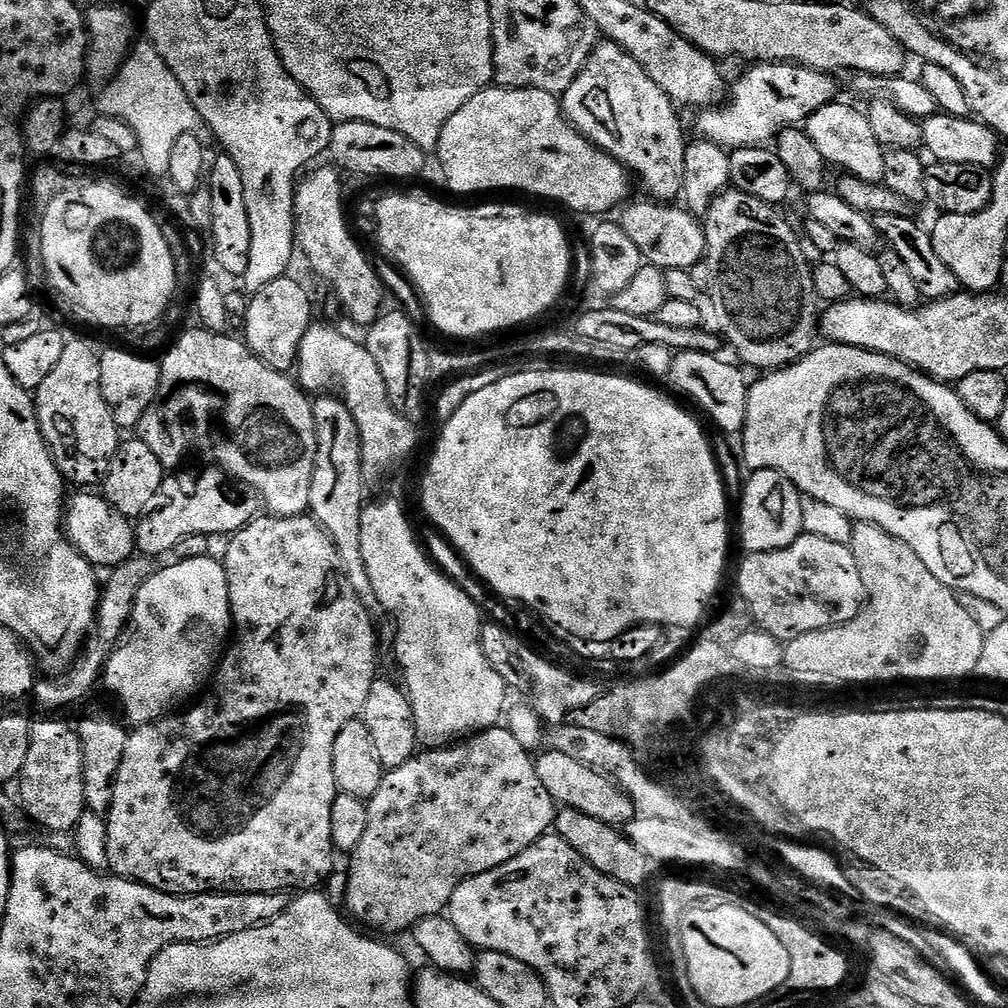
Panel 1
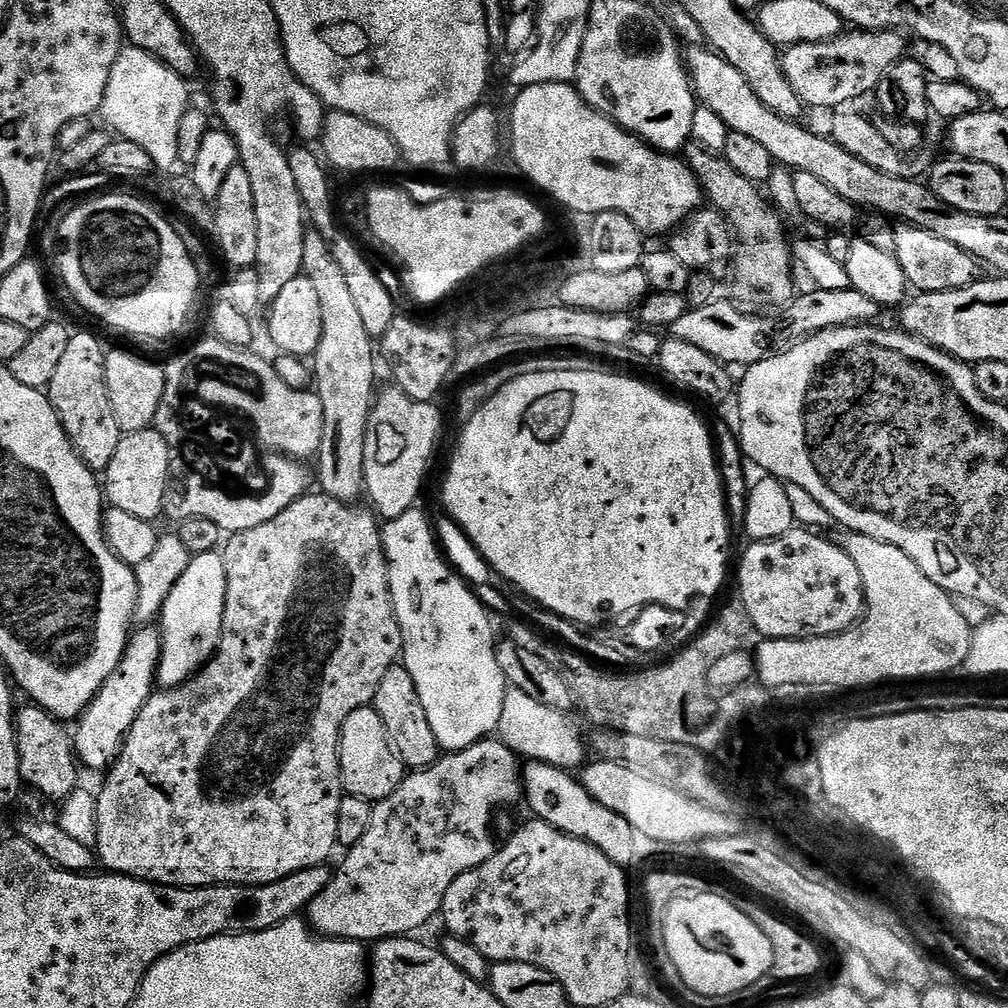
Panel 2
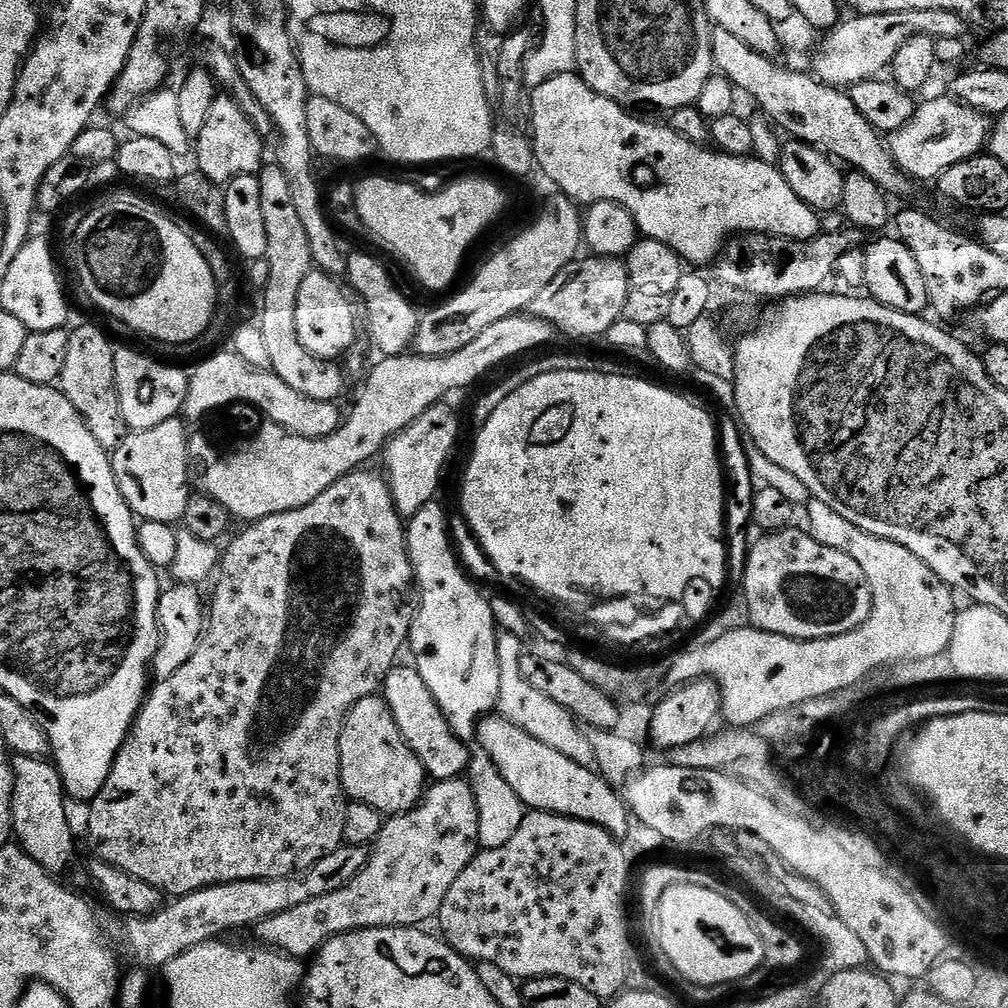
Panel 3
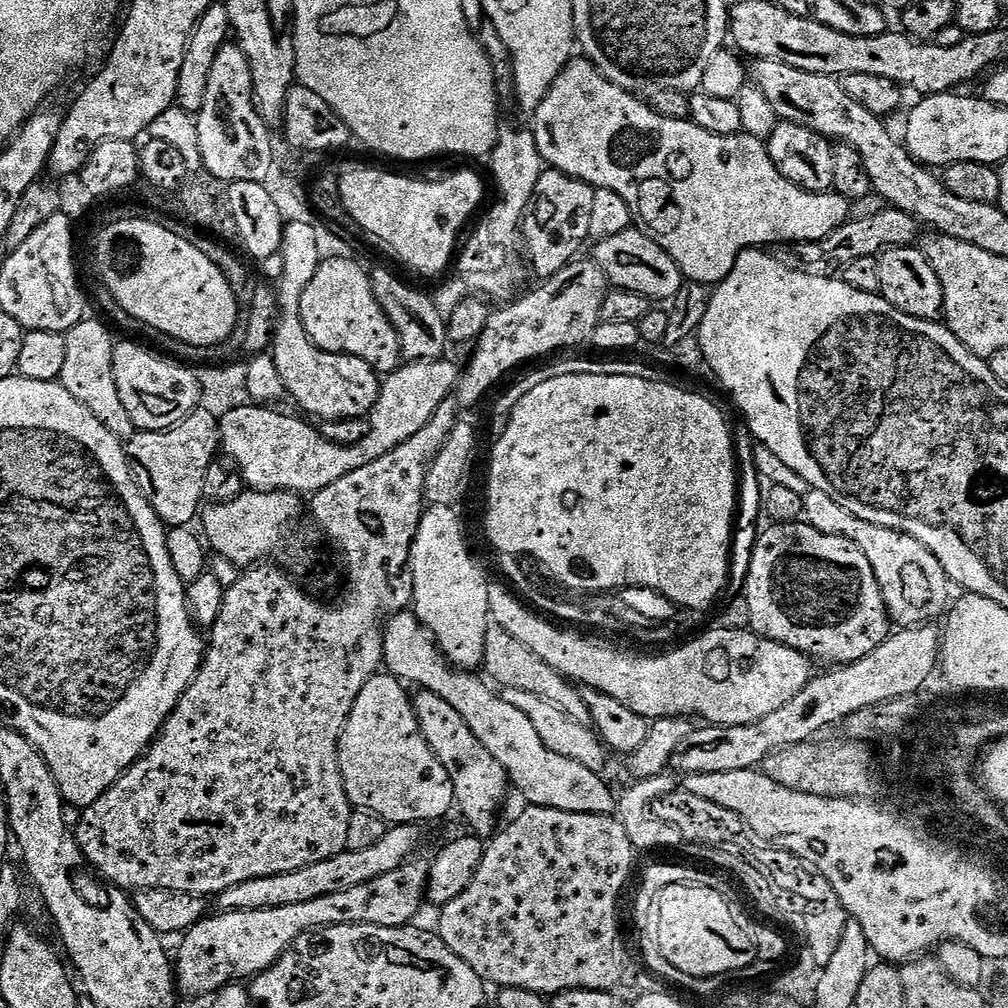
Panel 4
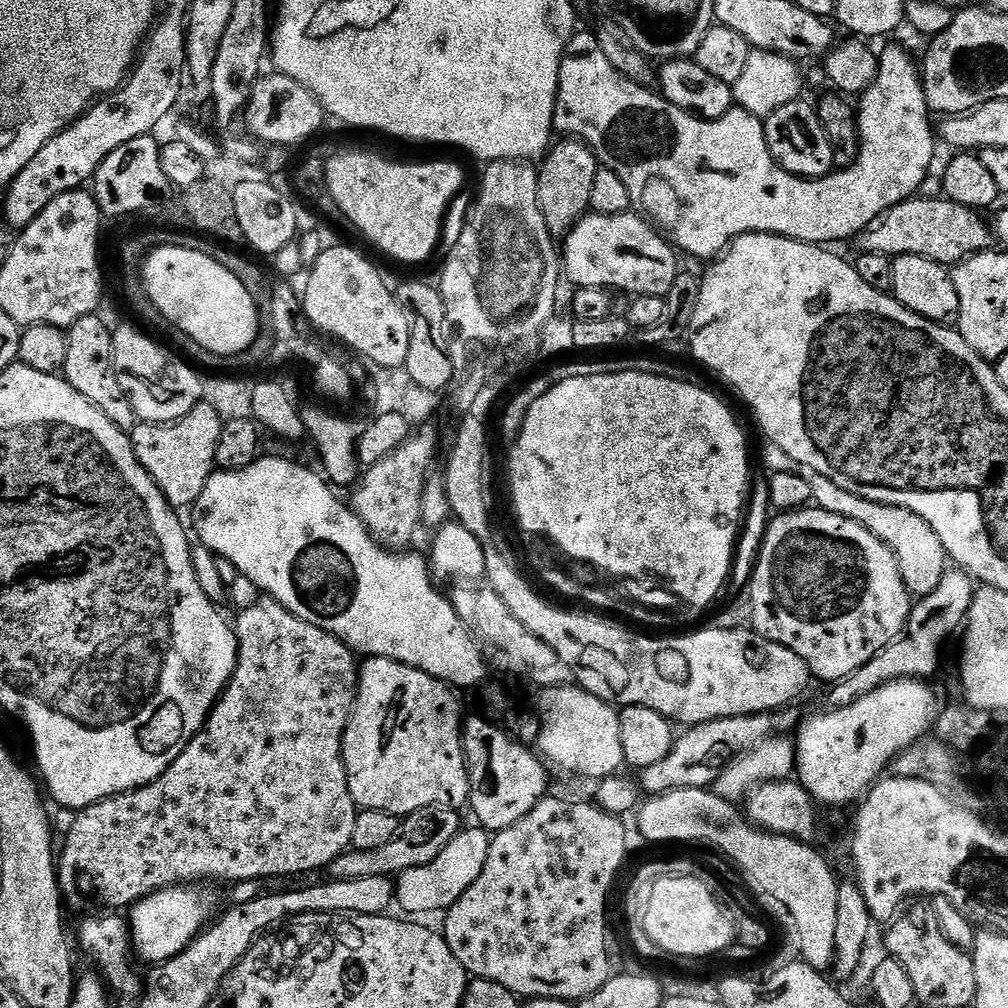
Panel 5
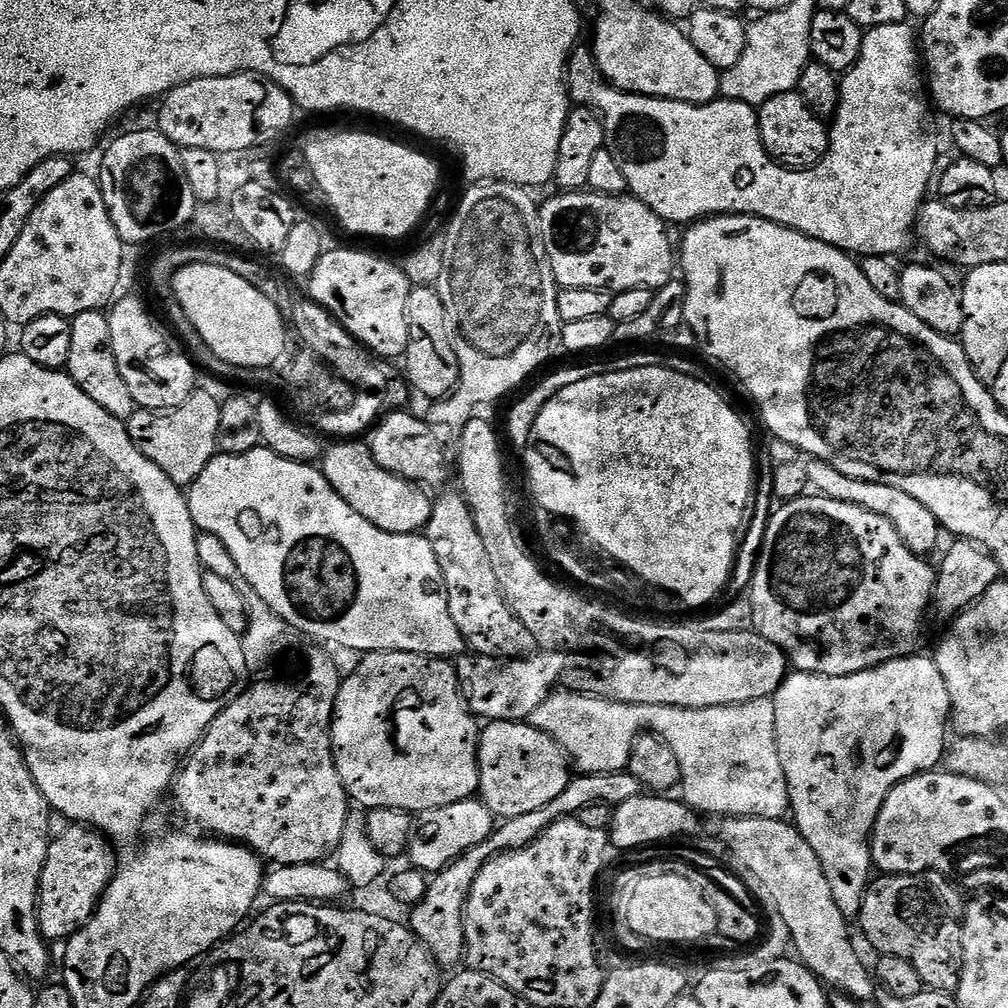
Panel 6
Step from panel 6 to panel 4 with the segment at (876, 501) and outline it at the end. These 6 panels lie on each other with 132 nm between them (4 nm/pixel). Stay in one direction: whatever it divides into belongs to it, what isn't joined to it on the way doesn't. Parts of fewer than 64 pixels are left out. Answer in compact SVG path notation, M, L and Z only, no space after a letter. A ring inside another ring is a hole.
M809 488L804 497L803 523L814 526L814 530L822 530L822 534L834 534L854 542L862 554L870 562L874 574L878 578L878 586L882 590L884 604L888 608L888 619L900 628L914 628L918 624L935 621L935 616L943 617L949 607L948 588L950 581L942 570L938 558L922 542L904 532L895 532L882 526L874 526L874 522L866 522L850 510L838 506L830 494L822 494L822 490Z

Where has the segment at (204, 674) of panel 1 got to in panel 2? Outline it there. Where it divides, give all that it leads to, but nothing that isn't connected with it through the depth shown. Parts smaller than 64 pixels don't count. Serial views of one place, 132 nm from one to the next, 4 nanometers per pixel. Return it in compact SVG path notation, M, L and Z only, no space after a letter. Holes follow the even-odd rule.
M220 552L192 556L187 571L174 586L164 602L158 617L160 642L160 666L158 684L161 689L177 688L196 675L213 656L220 645L220 635L224 633L224 611L226 610L226 566Z

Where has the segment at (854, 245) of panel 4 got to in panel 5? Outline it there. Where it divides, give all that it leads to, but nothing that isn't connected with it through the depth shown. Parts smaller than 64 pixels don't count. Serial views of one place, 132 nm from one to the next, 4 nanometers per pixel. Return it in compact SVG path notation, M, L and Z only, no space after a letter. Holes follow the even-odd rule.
M913 198L903 200L898 206L889 208L879 221L855 237L854 244L860 252L877 252L883 256L921 256L945 266L955 266L967 256L975 256L977 252L986 252L993 247L994 237L987 219L983 220L981 213L975 208L967 208L947 198L940 200L920 200Z

